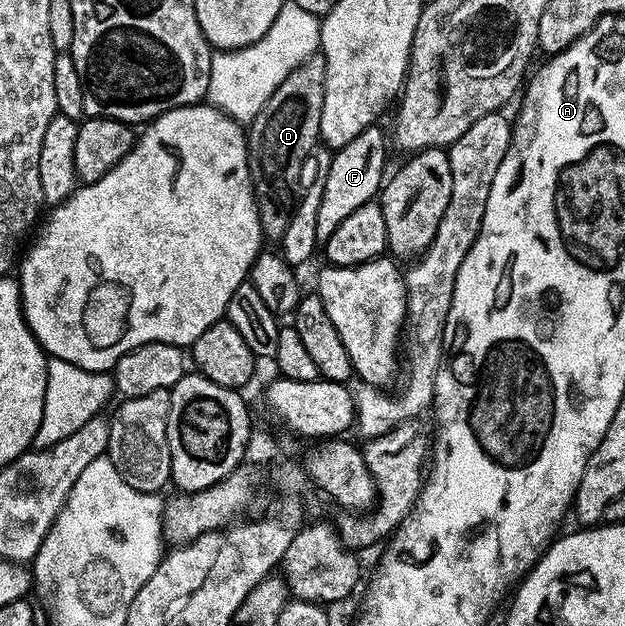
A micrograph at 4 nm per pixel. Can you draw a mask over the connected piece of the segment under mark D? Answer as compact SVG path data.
M314 55L279 83L271 99L267 99L265 106L248 122L249 180L253 183L253 196L257 198L261 232L273 243L280 242L287 231L294 202L298 200L303 185L301 172L305 169L305 160L321 141L324 90L325 58Z

